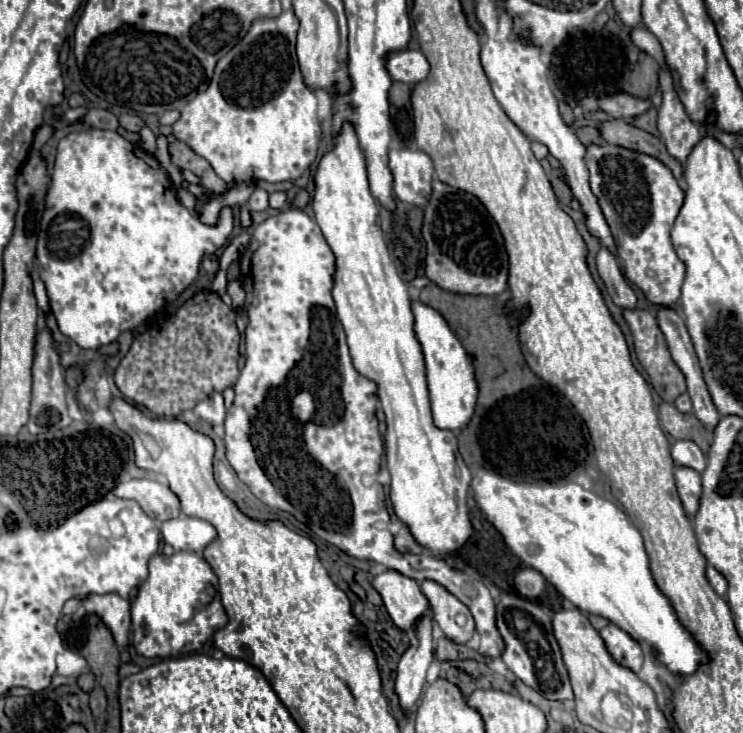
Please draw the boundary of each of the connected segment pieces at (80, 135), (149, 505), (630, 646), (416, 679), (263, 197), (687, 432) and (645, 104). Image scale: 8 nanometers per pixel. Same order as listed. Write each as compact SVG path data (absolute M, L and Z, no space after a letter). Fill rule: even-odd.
M84 129L66 135L58 143L46 211L40 219L36 263L58 329L82 349L98 349L176 301L198 277L202 257L216 253L230 235L232 211L228 207L222 209L216 227L200 223L178 201L176 187L154 155L128 143L116 131Z
M130 479L126 483L120 483L114 489L114 495L124 499L134 499L146 515L158 521L168 521L182 513L180 499L176 497L176 493L172 493L168 485L162 485L158 481Z
M614 623L600 629L600 637L604 639L608 653L612 655L612 659L616 663L620 663L622 667L628 667L634 673L640 671L642 659L644 659L644 649L636 639L632 639L626 631L622 631Z
M424 613L416 621L416 645L410 645L400 663L398 663L398 677L396 677L396 693L400 697L402 709L406 713L412 711L416 701L422 695L422 689L426 685L426 671L430 663L434 661L434 649L432 649L432 623L430 615Z
M254 189L254 193L248 199L250 211L266 211L268 209L268 193L264 189Z
M662 403L658 407L658 415L666 433L670 433L674 439L692 439L704 453L708 453L708 431L694 413L680 413L672 403Z
M612 93L612 95L600 95L598 105L610 117L630 119L634 115L644 113L650 107L650 101L648 99L638 99L630 93Z

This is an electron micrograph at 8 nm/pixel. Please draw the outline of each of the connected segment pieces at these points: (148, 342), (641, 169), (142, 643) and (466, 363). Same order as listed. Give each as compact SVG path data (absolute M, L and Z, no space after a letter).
M204 291L194 295L194 303L182 307L182 313L174 317L174 321L166 323L166 329L156 329L142 333L134 339L128 355L120 361L114 371L114 383L124 393L126 399L134 401L136 405L144 405L158 417L178 417L186 409L194 409L198 399L206 399L214 391L224 391L232 387L240 375L238 371L238 343L240 333L236 329L236 313L228 307L218 293Z
M606 141L586 145L586 167L590 173L590 189L614 235L624 275L646 293L652 305L668 307L676 303L686 265L672 247L670 229L682 207L684 191L672 171L650 155Z
M178 551L170 557L156 553L148 561L148 577L140 583L136 597L132 599L132 647L144 657L182 657L188 653L198 651L206 639L222 629L228 623L220 591L218 591L218 577L210 569L208 561L196 553Z
M416 301L412 303L412 311L416 317L416 337L422 345L424 359L426 359L426 379L430 389L430 403L432 403L432 415L434 423L440 429L460 431L466 427L466 419L474 415L474 403L478 395L476 379L474 379L474 367L470 363L470 357L466 355L462 343L456 339L456 335L446 327L446 321L438 311L432 307L426 307L424 303Z

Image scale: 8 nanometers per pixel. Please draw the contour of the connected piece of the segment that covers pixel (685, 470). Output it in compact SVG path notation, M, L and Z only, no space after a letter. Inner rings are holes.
M676 467L674 477L676 477L676 487L678 487L678 495L684 503L684 509L688 513L688 517L694 517L698 511L698 499L702 493L700 473L690 467Z

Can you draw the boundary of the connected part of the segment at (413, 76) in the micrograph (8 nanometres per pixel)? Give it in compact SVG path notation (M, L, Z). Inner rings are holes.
M404 49L404 51L392 51L386 57L386 71L394 81L402 83L418 83L426 79L430 65L426 57L418 49Z

